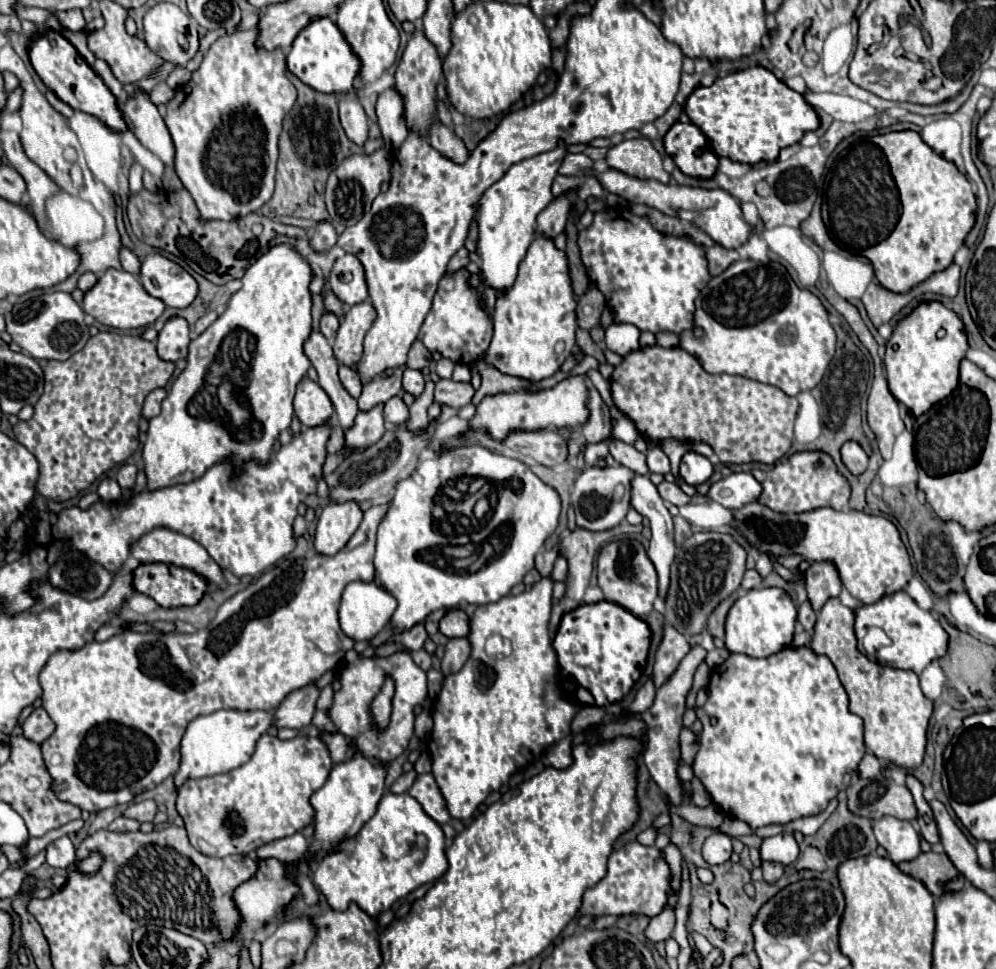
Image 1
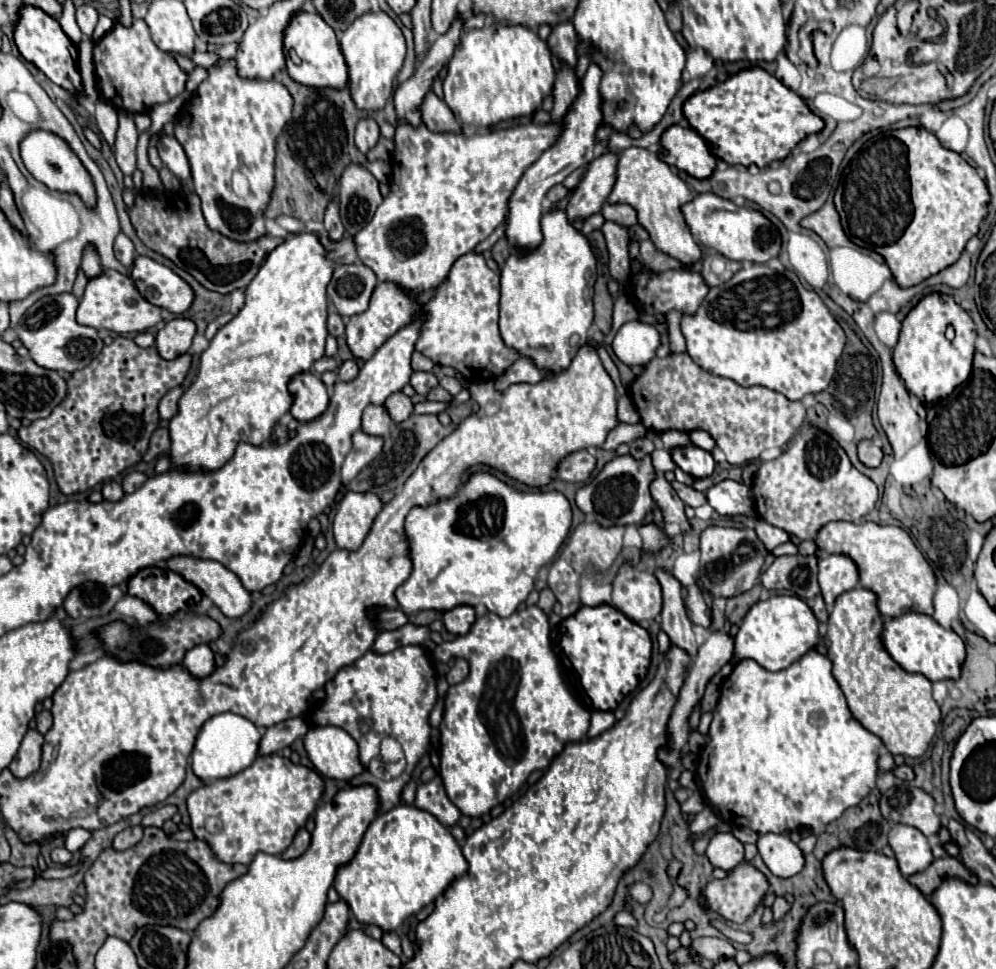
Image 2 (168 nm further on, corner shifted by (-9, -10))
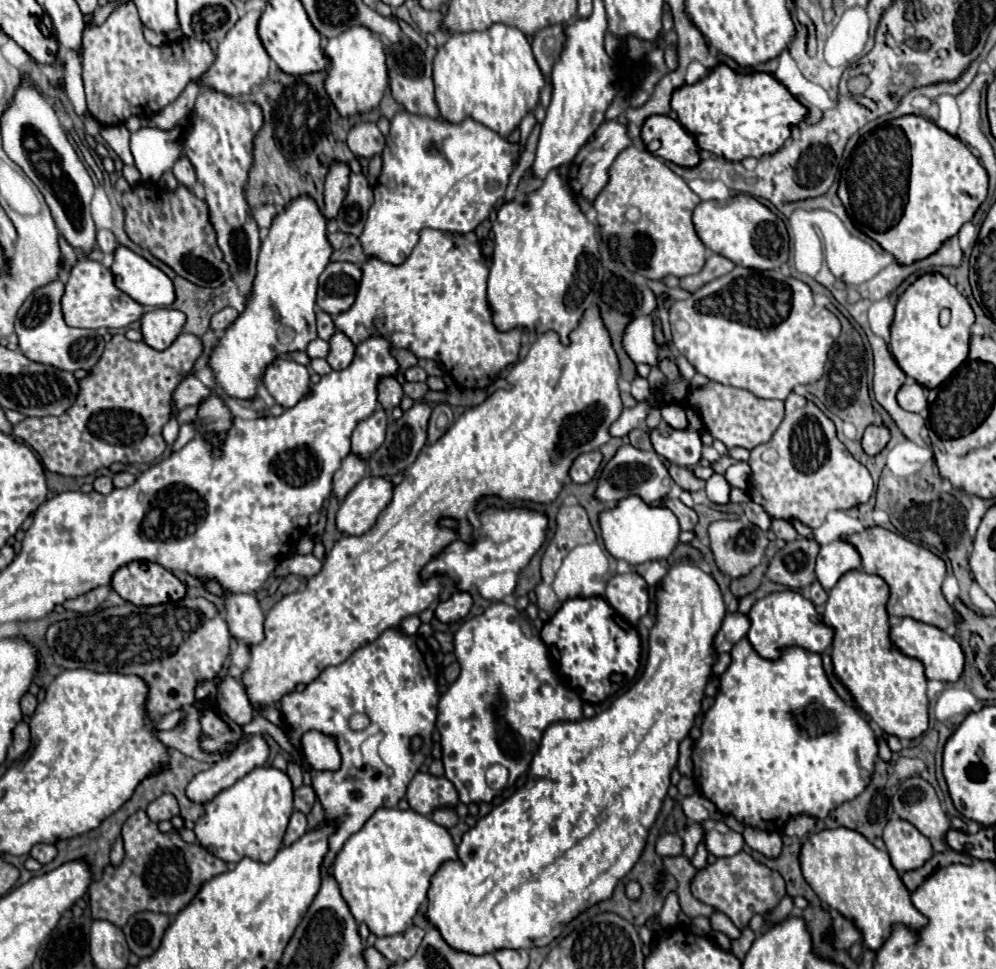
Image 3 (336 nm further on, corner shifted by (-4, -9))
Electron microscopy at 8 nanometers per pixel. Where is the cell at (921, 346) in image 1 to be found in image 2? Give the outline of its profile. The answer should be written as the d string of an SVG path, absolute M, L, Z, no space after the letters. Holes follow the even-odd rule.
M931 292L931 294L923 296L905 316L903 328L901 328L901 334L899 334L899 342L893 348L893 362L895 362L895 368L897 368L899 376L903 378L905 386L907 386L907 390L913 392L917 398L921 398L927 404L933 404L933 402L949 396L953 392L953 388L959 386L961 382L965 382L965 378L969 378L969 374L971 374L971 364L973 364L973 354L975 354L975 336L977 336L975 334L975 324L971 320L969 312L963 310L953 300L953 296L937 294L937 292ZM949 324L955 326L955 338L953 340L945 338L945 328Z

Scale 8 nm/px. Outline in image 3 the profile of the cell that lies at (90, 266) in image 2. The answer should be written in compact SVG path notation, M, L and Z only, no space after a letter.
M28 77L16 91L14 103L2 115L2 141L6 155L42 191L64 239L74 249L80 249L84 257L88 257L96 247L96 225L90 215L94 183L74 147L70 145L66 133L62 131L54 109L46 103Z

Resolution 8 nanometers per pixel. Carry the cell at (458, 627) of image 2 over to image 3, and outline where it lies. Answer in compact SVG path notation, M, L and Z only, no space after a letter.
M454 593L448 601L442 601L438 603L436 607L436 617L442 621L442 623L456 623L460 621L462 617L468 615L472 607L472 595L470 593Z

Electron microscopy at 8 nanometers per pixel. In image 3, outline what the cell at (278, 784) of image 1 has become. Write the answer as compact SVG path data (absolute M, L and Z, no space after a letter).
M256 767L230 789L220 791L204 803L204 815L194 823L198 843L226 863L238 863L244 857L268 863L282 847L290 815L294 811L294 789L290 777L276 767Z

